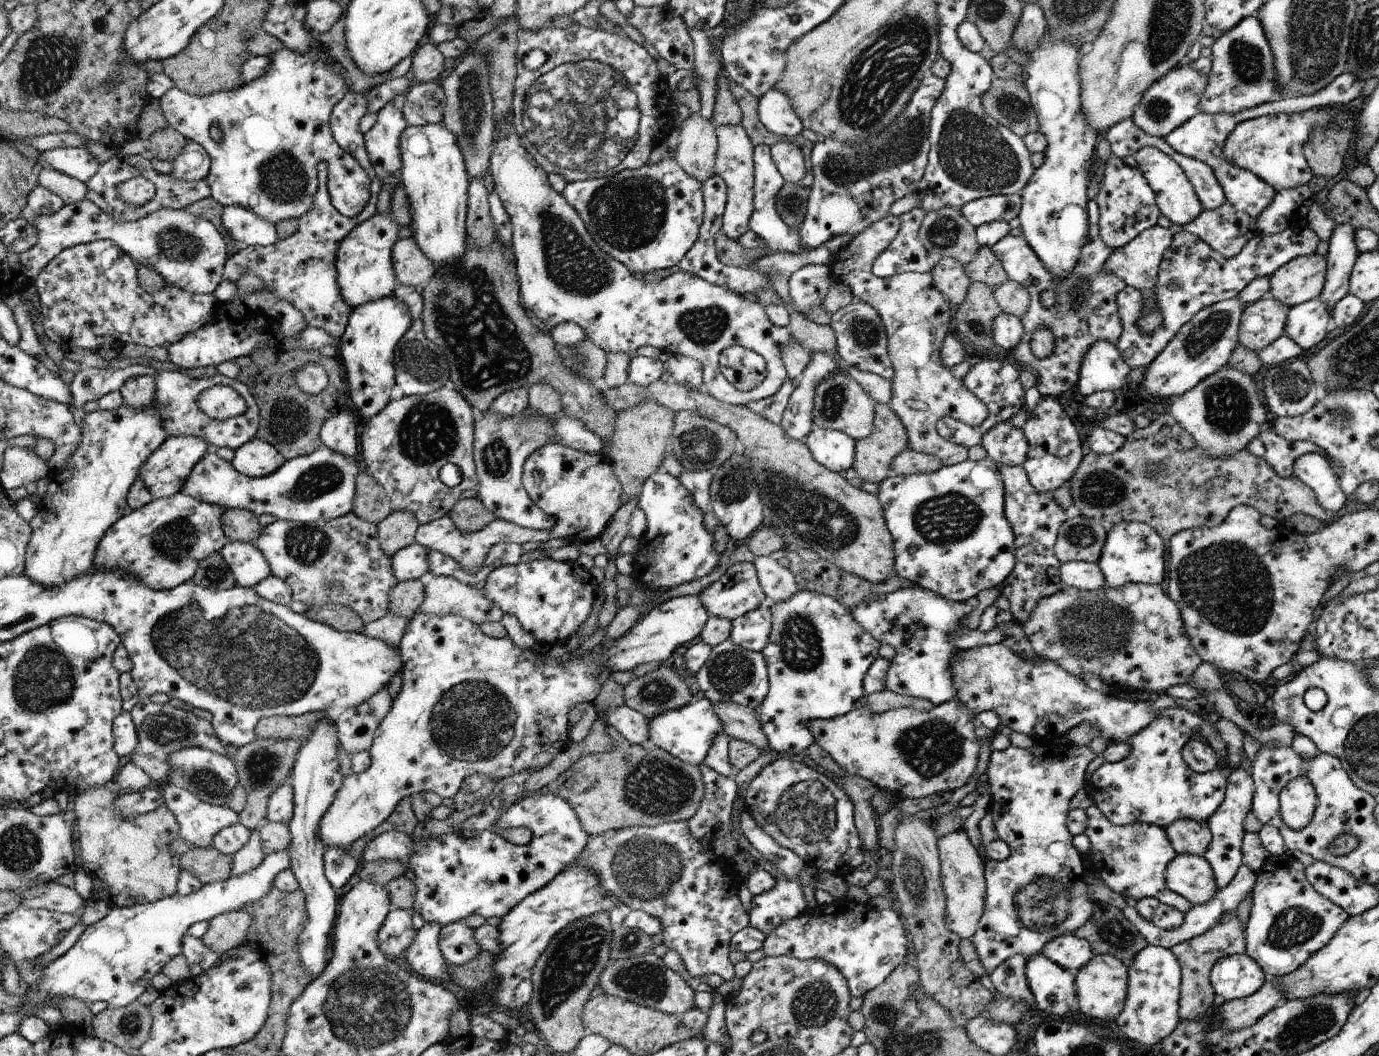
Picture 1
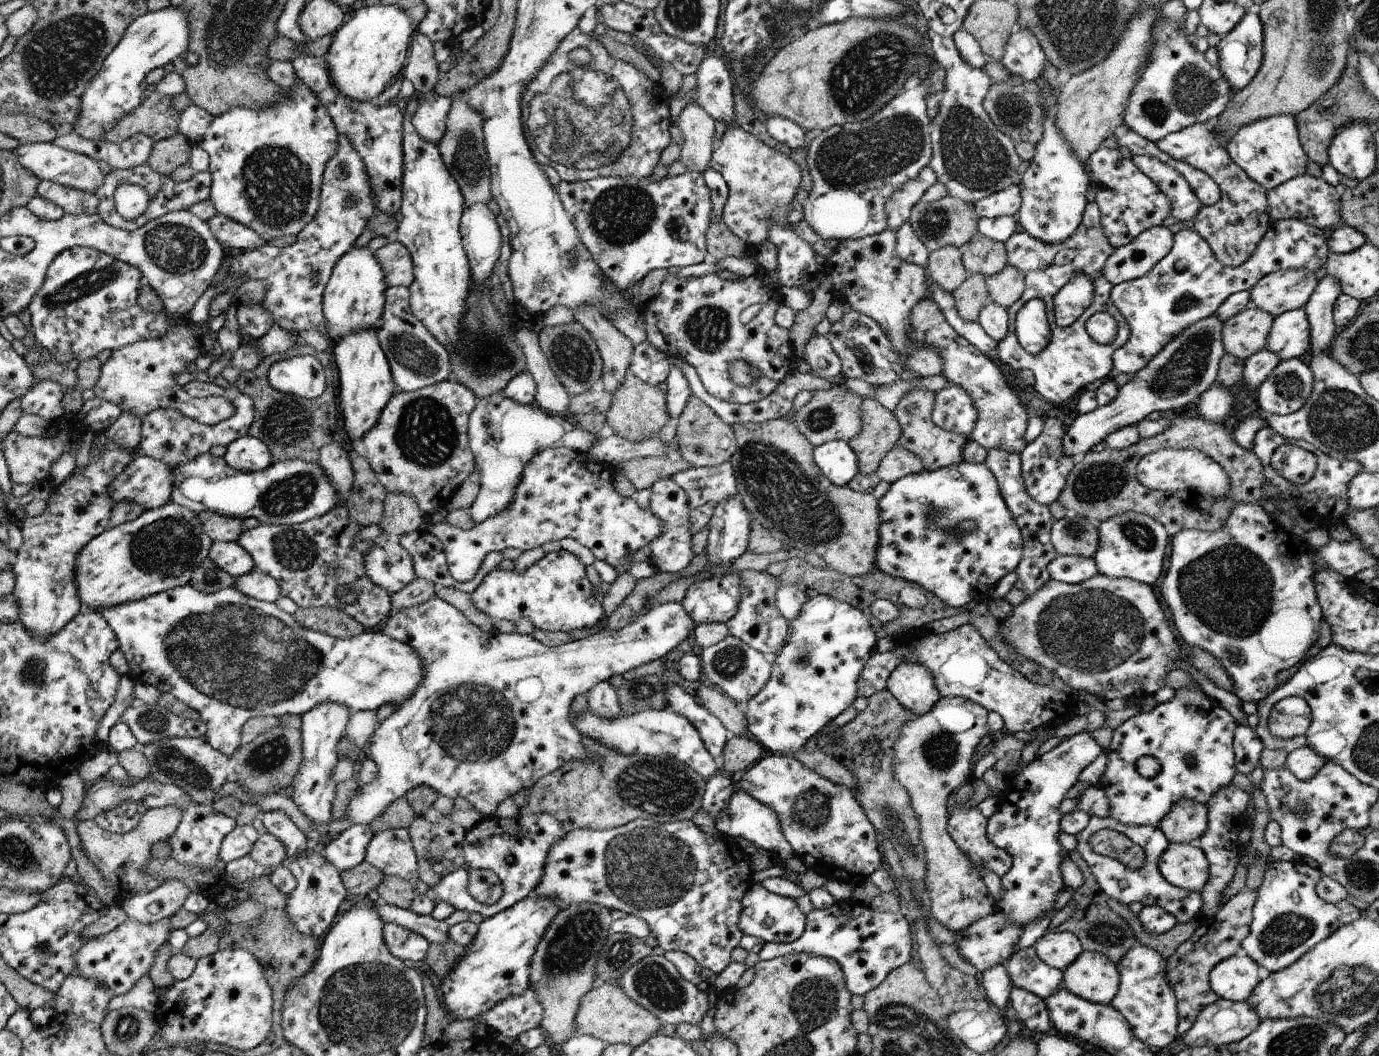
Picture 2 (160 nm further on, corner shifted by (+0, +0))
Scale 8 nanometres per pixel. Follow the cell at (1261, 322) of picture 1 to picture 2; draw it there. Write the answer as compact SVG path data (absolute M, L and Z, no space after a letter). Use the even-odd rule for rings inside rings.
M1248 306L1223 322L1221 330L1225 352L1246 360L1265 348L1274 317L1256 306Z

